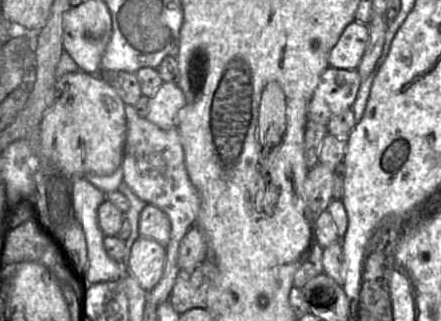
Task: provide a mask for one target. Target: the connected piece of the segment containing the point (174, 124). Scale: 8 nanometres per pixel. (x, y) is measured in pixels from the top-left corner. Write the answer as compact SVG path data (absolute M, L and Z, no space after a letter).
M163 82L150 98L147 119L157 126L177 128L181 122L181 110L185 106L185 95L181 88L171 82Z

